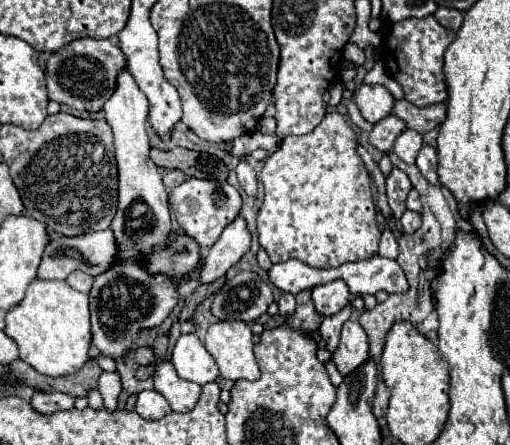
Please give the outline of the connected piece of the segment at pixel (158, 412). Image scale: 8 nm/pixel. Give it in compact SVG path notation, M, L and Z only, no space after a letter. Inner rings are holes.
M147 389L141 391L137 395L137 403L135 403L135 411L143 417L143 419L161 419L165 415L171 413L171 407L167 403L167 399L155 391L155 389Z

